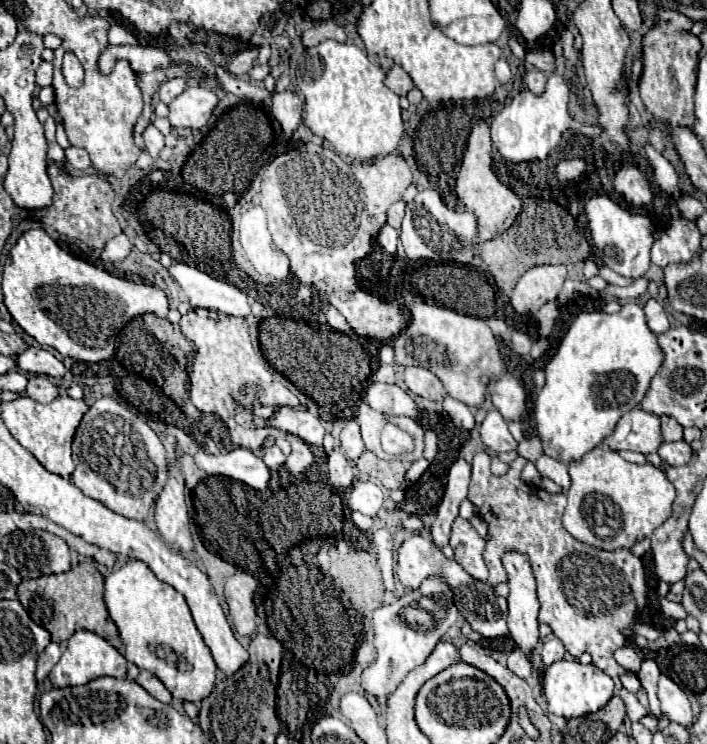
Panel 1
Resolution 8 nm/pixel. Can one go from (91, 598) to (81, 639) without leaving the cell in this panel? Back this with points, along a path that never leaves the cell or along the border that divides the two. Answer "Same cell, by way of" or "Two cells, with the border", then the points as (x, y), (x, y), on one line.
Two cells, with the border (78, 628), (94, 632), (94, 634), (101, 636), (110, 644), (113, 644), (117, 649), (122, 650)

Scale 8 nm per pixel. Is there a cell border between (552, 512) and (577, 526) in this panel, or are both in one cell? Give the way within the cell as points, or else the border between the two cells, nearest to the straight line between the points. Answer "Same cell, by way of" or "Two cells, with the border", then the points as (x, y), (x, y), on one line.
Two cells, with the border (566, 494), (567, 506), (562, 516), (562, 524), (574, 538), (602, 550), (630, 549)

